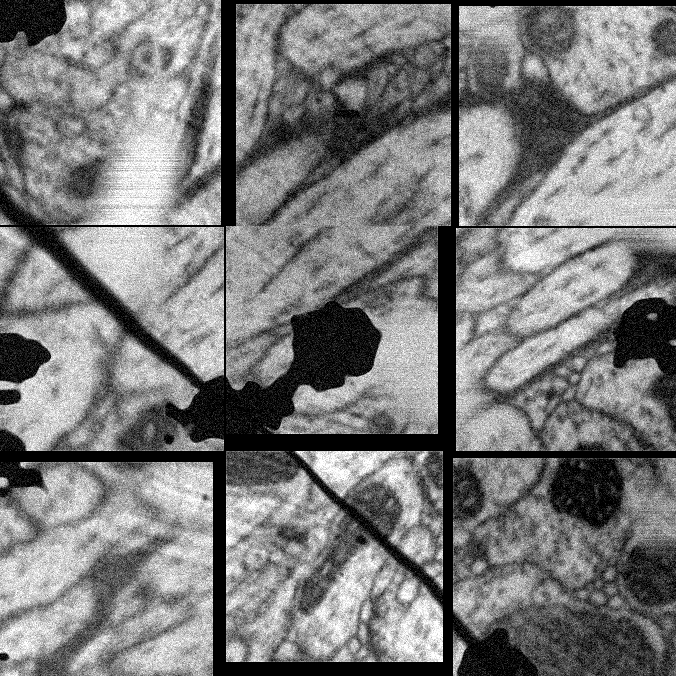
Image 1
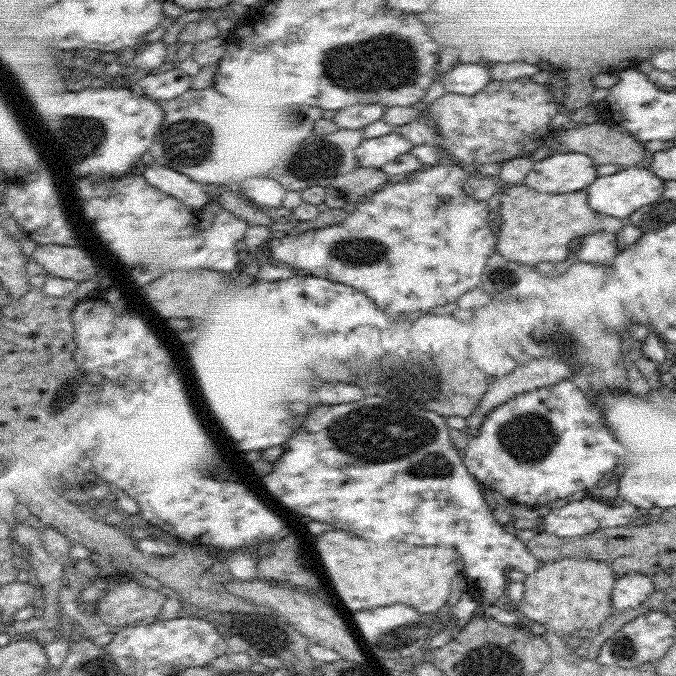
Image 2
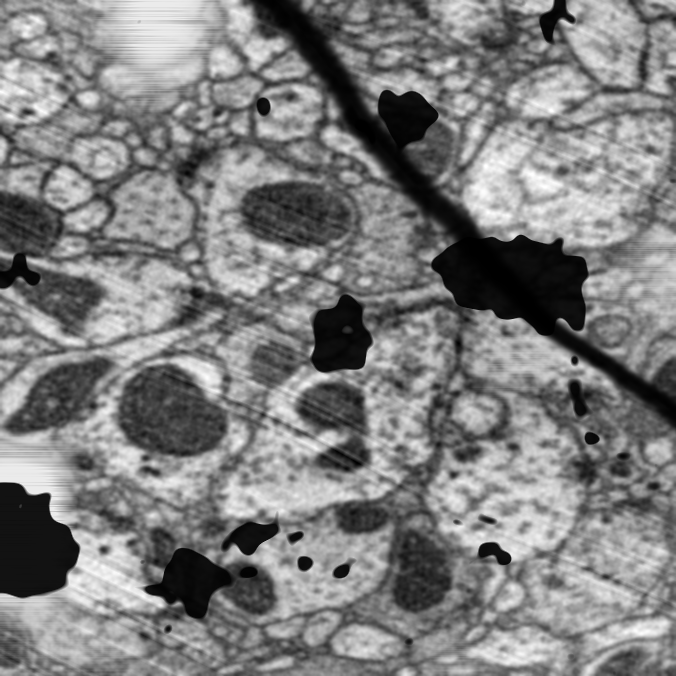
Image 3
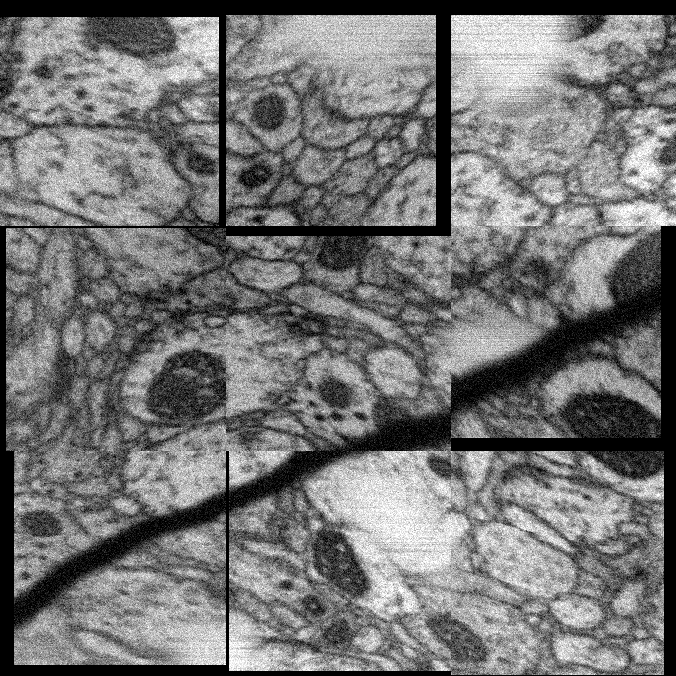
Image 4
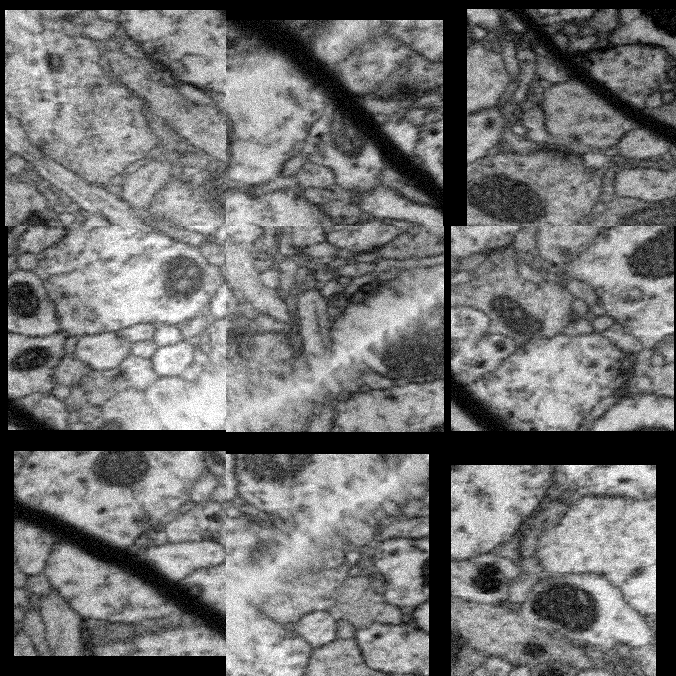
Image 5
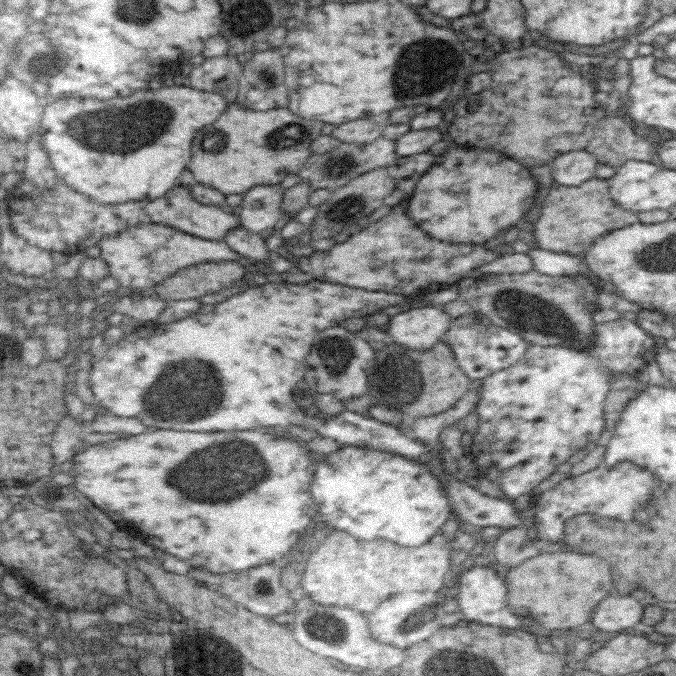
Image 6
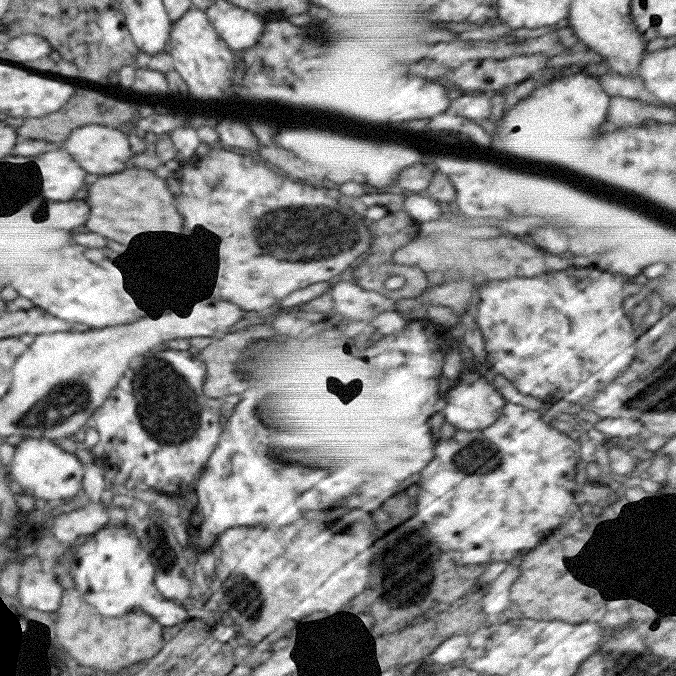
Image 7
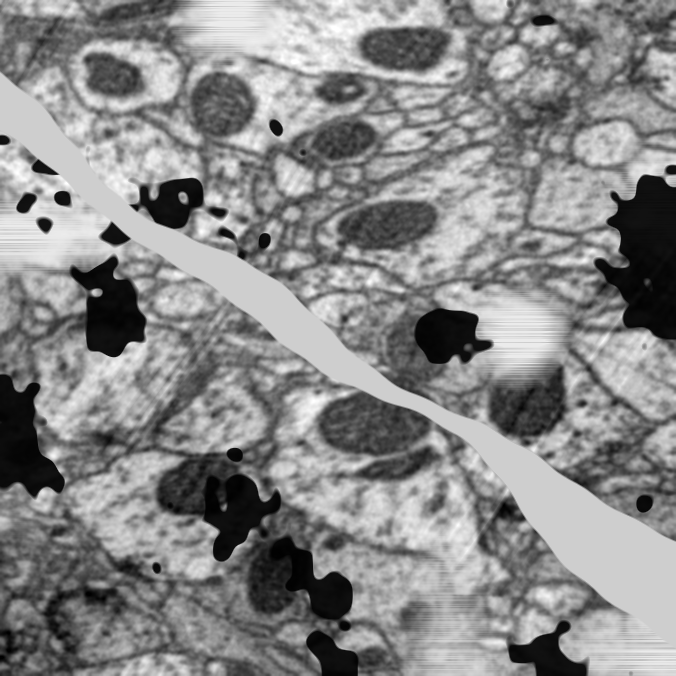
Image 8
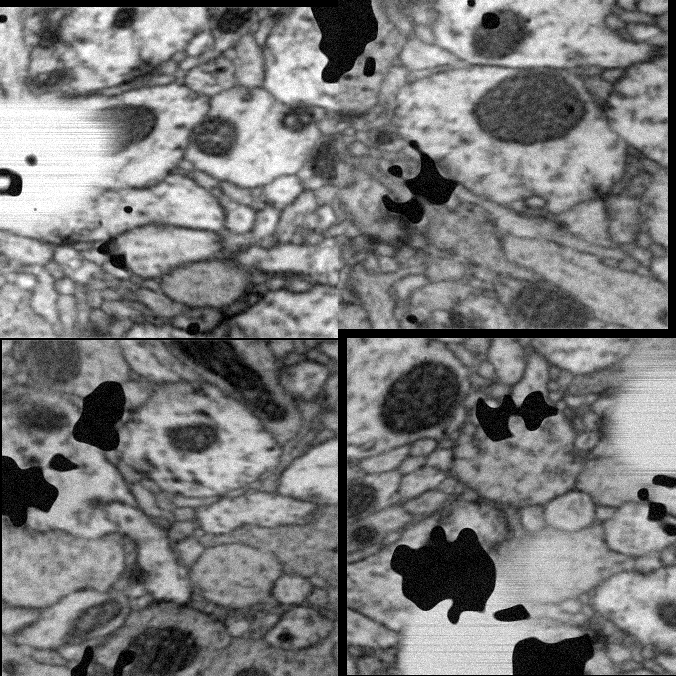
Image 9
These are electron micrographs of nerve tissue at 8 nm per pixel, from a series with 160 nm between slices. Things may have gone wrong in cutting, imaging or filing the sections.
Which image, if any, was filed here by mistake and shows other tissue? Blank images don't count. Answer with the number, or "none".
1

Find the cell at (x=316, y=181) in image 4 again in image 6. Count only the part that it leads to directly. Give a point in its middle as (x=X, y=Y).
(x=362, y=131)

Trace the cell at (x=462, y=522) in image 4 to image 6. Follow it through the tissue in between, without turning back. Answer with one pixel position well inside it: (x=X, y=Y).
(x=405, y=620)

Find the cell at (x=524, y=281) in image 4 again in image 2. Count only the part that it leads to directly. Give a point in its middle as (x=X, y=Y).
(x=539, y=228)

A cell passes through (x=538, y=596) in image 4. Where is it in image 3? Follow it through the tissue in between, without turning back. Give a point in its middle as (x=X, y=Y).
(x=60, y=634)

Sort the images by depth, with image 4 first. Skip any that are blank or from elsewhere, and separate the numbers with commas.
4, 5, 6, 9, 2, 8, 7, 3

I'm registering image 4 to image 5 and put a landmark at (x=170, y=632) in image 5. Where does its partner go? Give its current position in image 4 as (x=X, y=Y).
(x=163, y=233)

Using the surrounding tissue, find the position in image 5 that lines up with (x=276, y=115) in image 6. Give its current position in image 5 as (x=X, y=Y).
(x=33, y=329)

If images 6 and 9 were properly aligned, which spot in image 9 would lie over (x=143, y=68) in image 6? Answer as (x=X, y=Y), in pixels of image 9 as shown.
(x=131, y=78)

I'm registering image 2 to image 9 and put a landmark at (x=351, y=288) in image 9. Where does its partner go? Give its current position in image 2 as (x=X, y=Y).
(x=33, y=628)

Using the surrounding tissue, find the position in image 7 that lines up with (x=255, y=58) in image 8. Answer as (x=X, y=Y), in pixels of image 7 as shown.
(x=411, y=121)

